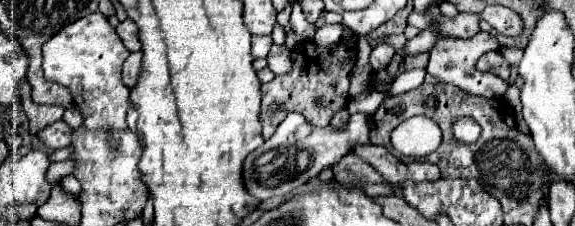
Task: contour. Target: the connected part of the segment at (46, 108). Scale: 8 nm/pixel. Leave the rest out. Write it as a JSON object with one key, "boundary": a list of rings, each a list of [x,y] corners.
{"boundary":[[[27,80],[19,87],[21,94],[22,107],[29,119],[31,146],[32,149],[38,149],[43,145],[37,132],[63,117],[65,109],[57,105],[39,105],[31,100],[31,87]]]}

